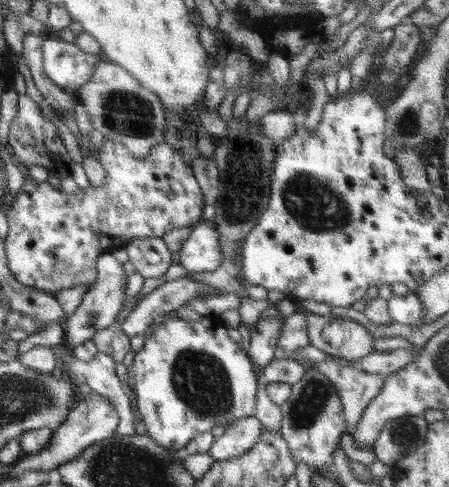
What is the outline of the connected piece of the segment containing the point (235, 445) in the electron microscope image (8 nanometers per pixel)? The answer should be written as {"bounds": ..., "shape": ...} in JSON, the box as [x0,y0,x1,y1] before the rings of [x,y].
{"bounds":[207,416,263,461],"shape":[[[256,416],[240,418],[225,427],[207,452],[215,461],[244,455],[260,439],[263,428]]]}

